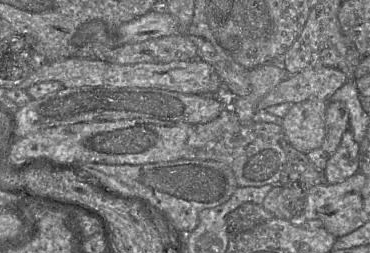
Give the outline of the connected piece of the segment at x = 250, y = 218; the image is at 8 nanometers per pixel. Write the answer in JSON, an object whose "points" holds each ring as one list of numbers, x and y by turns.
{"points":[[246,202,225,217,226,229,230,236,250,230,267,220,275,217,267,211,262,205]]}

